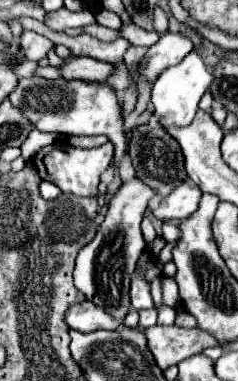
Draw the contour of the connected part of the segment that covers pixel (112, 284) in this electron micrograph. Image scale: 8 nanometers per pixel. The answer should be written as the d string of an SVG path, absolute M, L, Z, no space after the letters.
M134 176L130 182L124 182L118 192L112 196L108 204L106 218L102 226L98 228L92 242L88 242L78 258L74 268L74 286L96 306L104 308L112 318L122 320L130 310L130 276L136 272L136 264L144 252L144 238L140 232L140 222L144 218L144 212L148 208L148 200L156 192L140 182L138 176Z

